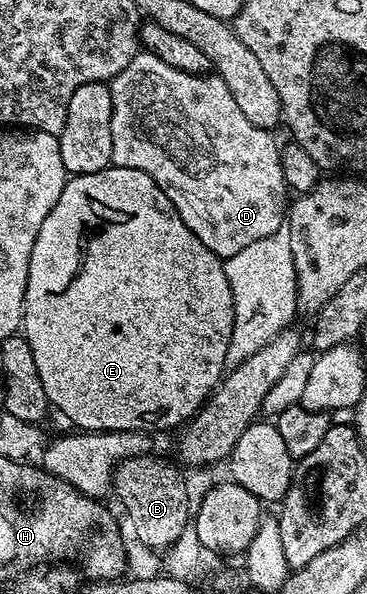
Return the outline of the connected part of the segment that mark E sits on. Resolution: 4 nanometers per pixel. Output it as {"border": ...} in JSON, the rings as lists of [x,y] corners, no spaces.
{"border":[[[112,165],[101,169],[97,173],[73,175],[68,178],[65,189],[61,189],[61,197],[57,197],[57,203],[53,205],[53,209],[49,209],[49,215],[45,217],[45,221],[41,221],[41,229],[37,233],[37,241],[33,241],[33,253],[29,257],[29,277],[27,278],[27,288],[25,289],[23,325],[21,328],[21,334],[27,340],[29,349],[33,349],[33,361],[37,361],[37,373],[41,373],[41,385],[45,385],[47,402],[54,410],[56,407],[69,422],[76,423],[77,426],[75,427],[80,432],[137,431],[146,433],[146,431],[167,431],[170,427],[180,426],[179,428],[182,428],[188,420],[199,412],[199,408],[211,398],[215,388],[219,386],[225,374],[229,337],[232,333],[233,295],[229,289],[229,279],[225,277],[223,260],[203,244],[201,237],[197,237],[191,232],[189,225],[185,225],[185,221],[181,221],[177,209],[169,201],[169,197],[165,197],[165,193],[157,185],[157,181],[153,181],[153,177],[149,177],[149,173],[141,173],[141,169],[125,169],[124,167]]]}

